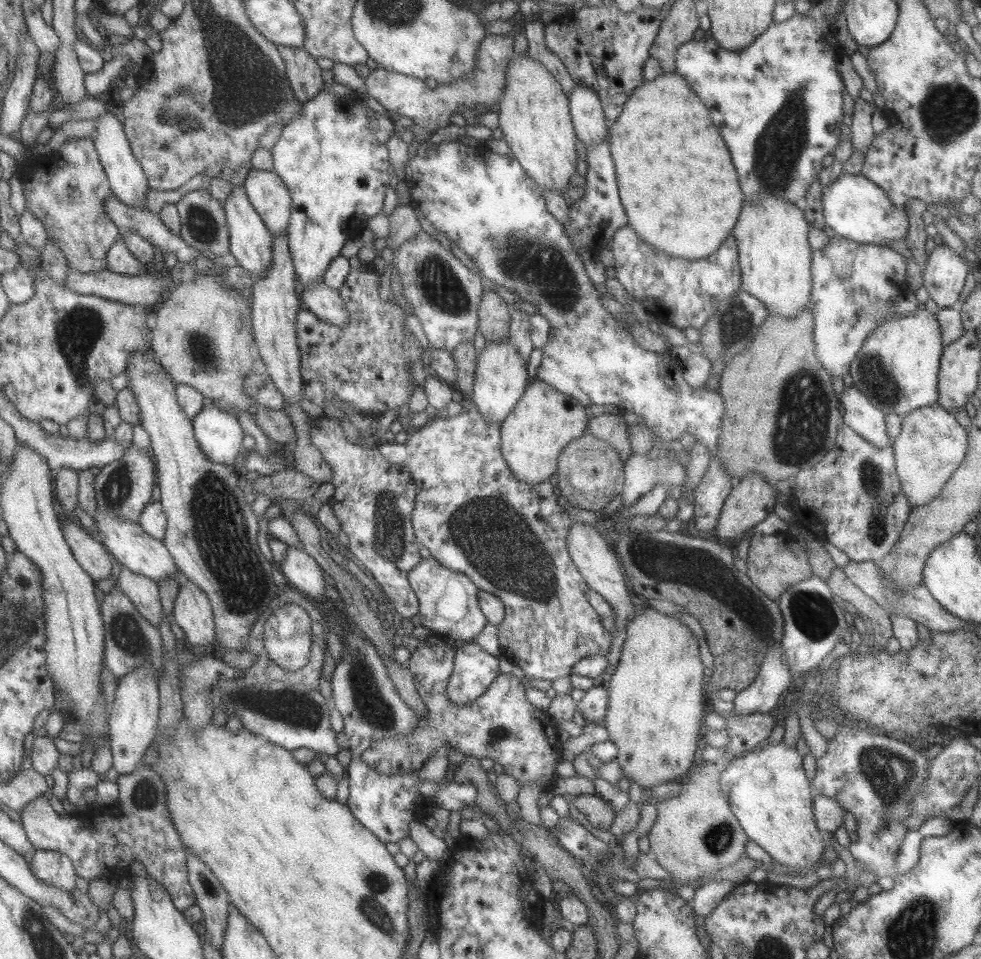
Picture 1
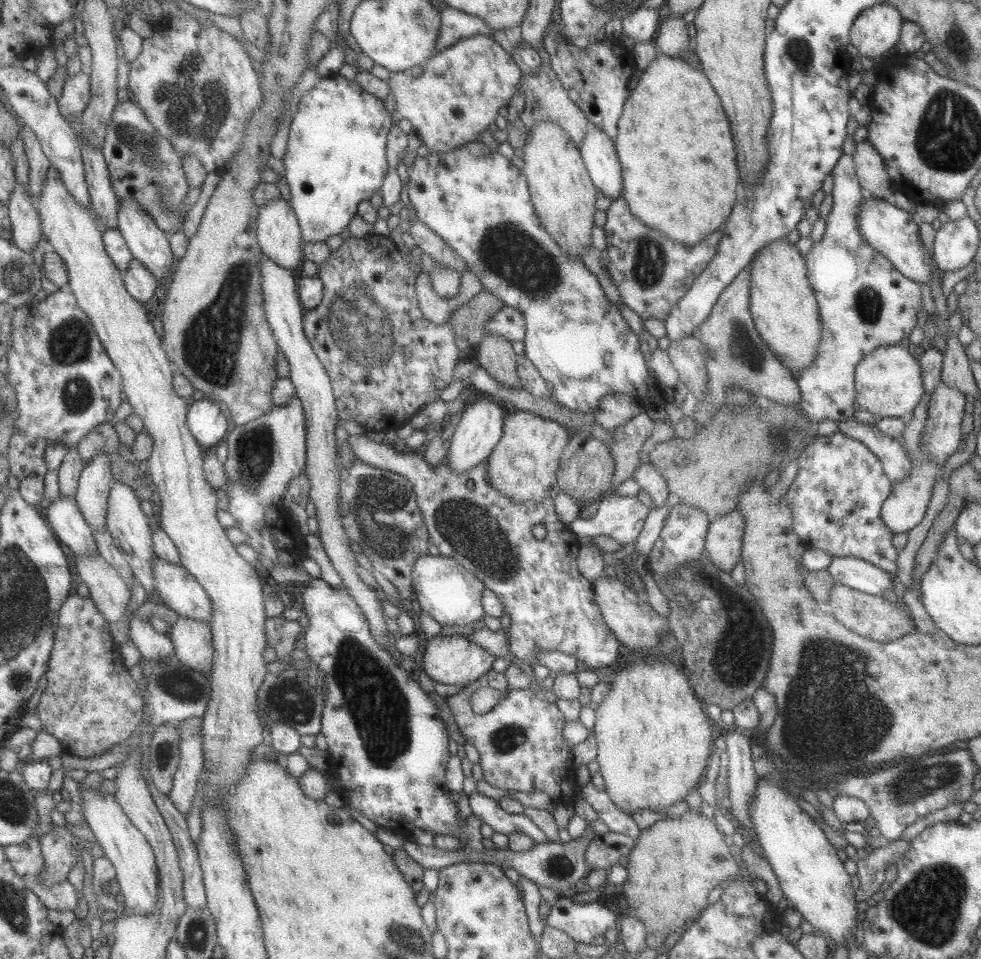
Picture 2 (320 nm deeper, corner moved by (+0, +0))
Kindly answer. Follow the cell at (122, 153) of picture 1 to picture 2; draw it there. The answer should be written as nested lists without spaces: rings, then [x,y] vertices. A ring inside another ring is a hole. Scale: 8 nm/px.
[[[134,198],[121,202],[119,218],[118,228],[132,258],[138,260],[159,282],[173,262],[172,250],[169,250],[170,244],[167,244],[163,230],[159,230],[157,223]]]

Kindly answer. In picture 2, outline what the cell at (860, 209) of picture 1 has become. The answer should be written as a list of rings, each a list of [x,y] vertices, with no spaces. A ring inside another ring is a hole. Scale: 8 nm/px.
[[[865,197],[857,219],[860,235],[877,252],[880,252],[899,274],[919,284],[929,284],[936,264],[919,238],[918,222],[909,212],[894,205],[890,199]]]

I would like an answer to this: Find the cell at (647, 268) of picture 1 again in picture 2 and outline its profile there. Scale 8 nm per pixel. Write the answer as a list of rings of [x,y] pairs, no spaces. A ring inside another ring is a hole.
[[[623,197],[610,202],[602,229],[606,238],[604,256],[608,256],[606,271],[616,284],[622,304],[639,315],[642,322],[649,318],[665,320],[673,305],[681,298],[695,277],[707,266],[717,250],[720,229],[710,232],[694,245],[672,241],[660,230],[644,225],[631,214]]]

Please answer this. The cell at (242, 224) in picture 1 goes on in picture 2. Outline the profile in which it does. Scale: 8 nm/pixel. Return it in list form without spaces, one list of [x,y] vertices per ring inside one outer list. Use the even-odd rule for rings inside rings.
[[[263,254],[260,258],[260,279],[263,297],[263,308],[265,320],[272,336],[275,338],[276,346],[283,353],[289,363],[289,380],[294,386],[294,394],[301,402],[305,423],[305,475],[308,479],[308,499],[315,508],[315,518],[318,524],[318,539],[326,552],[329,562],[337,571],[341,581],[341,590],[351,597],[351,600],[361,609],[369,625],[371,638],[383,649],[393,642],[395,634],[390,633],[385,625],[385,615],[382,612],[384,599],[377,597],[376,588],[367,585],[359,579],[354,552],[349,547],[349,537],[343,530],[340,514],[338,511],[338,479],[339,468],[335,464],[337,459],[338,444],[336,443],[333,430],[338,420],[335,409],[334,397],[330,386],[329,377],[323,366],[315,357],[309,341],[302,330],[302,319],[305,310],[298,301],[297,285],[290,270],[285,270],[279,265],[271,262]]]

